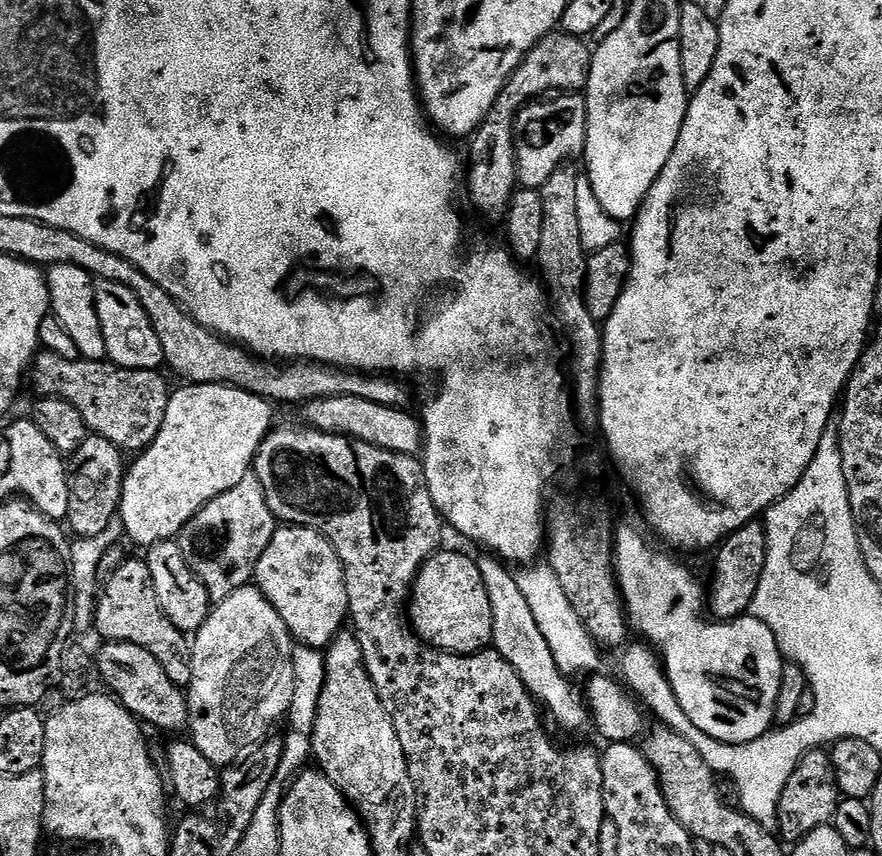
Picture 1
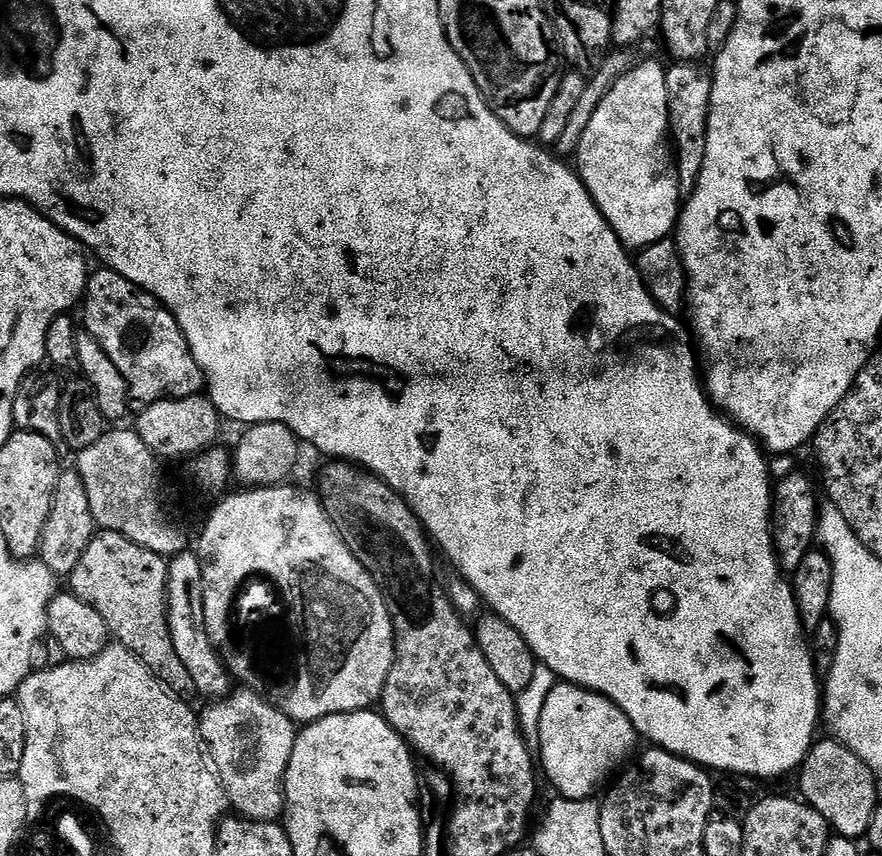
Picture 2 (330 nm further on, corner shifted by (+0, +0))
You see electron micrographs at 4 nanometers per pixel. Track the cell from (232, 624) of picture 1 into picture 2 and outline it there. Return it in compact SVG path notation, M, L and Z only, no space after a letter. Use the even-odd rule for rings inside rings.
M244 688L241 692L232 690L223 699L217 699L215 702L209 703L209 708L199 713L198 723L200 726L200 739L203 747L206 749L207 755L210 757L211 767L214 769L217 776L220 777L220 784L224 787L224 794L229 805L232 804L237 813L241 817L250 820L263 820L265 822L276 822L283 817L284 814L284 779L286 778L286 770L290 766L290 754L294 750L294 742L298 735L297 725L286 714L280 712L279 709L265 698L259 691L251 692L250 689Z

